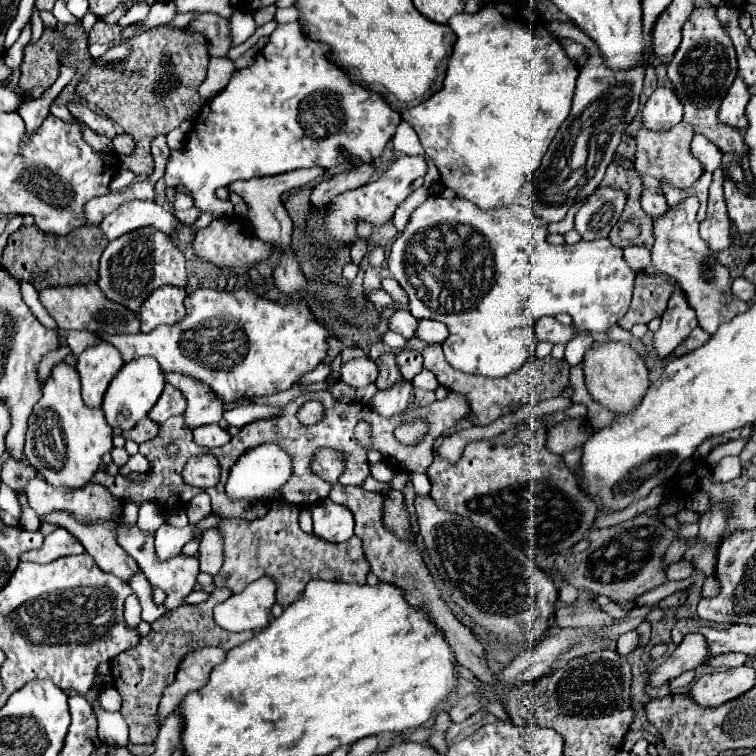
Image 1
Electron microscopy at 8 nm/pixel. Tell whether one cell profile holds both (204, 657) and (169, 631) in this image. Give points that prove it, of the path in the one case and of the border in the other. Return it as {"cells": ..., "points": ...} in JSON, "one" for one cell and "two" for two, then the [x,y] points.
{"cells":"two","points":[[163,695],[165,688],[175,681],[177,668],[180,666],[181,660],[188,653],[204,647],[219,647],[226,651]]}

